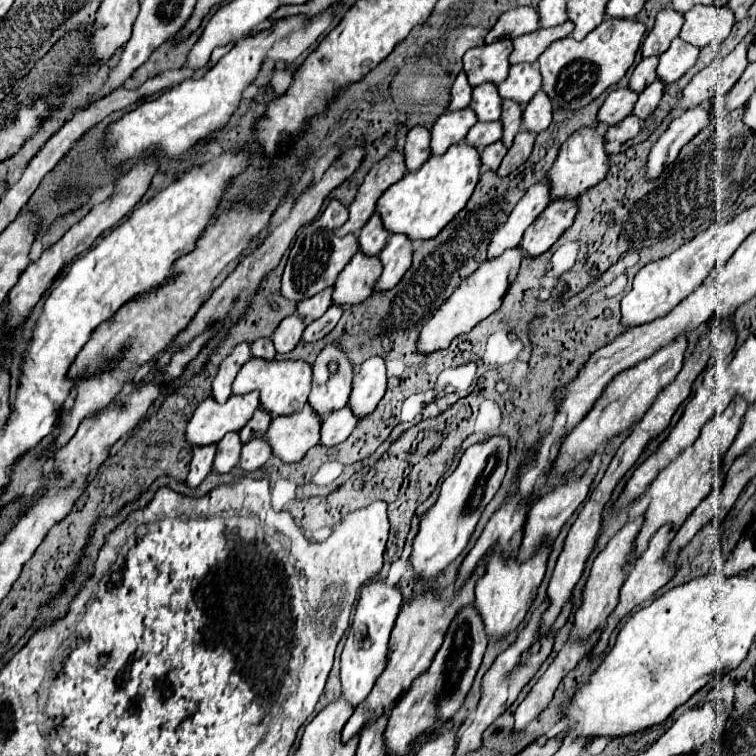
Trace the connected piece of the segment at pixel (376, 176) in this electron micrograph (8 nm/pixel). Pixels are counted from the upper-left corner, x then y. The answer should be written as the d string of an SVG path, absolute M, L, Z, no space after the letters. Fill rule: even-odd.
M390 151L382 161L378 161L370 173L366 175L364 183L360 185L356 199L352 201L352 205L348 207L350 211L350 219L342 225L342 229L338 231L340 235L346 233L356 233L360 231L368 219L372 217L372 213L376 211L376 203L380 199L380 195L396 181L400 181L406 175L406 163L404 163L404 155L400 151Z

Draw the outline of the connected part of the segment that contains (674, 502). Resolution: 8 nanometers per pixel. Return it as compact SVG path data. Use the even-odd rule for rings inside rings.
M736 397L728 409L716 417L712 417L700 431L700 437L680 453L680 457L676 457L676 461L672 461L668 467L664 467L658 477L648 485L646 495L650 497L650 505L644 511L644 523L634 539L634 557L638 555L638 551L642 553L650 541L650 537L662 527L662 525L670 525L672 533L676 533L682 523L688 519L688 515L692 513L692 509L696 509L700 505L700 501L710 493L712 485L722 485L724 475L720 473L718 465L714 465L714 461L722 459L722 455L728 451L728 447L732 445L740 425L742 425L742 417L748 409L748 403L740 397Z

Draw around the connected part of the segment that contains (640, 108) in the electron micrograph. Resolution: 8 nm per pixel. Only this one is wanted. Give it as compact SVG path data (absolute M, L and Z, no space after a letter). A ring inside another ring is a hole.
M654 81L652 85L648 85L648 89L644 89L642 93L640 93L640 99L638 99L638 103L636 103L636 107L634 107L634 115L638 115L640 119L646 119L648 115L652 115L654 113L654 109L660 105L660 101L662 101L662 95L664 95L664 81Z

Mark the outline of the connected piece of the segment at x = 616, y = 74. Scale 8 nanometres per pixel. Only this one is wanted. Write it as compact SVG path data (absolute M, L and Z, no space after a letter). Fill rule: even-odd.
M606 17L594 31L582 41L564 37L552 43L538 59L542 73L542 89L552 97L554 107L580 109L594 101L604 89L618 83L634 63L636 51L646 33L646 25L636 19L614 19Z

